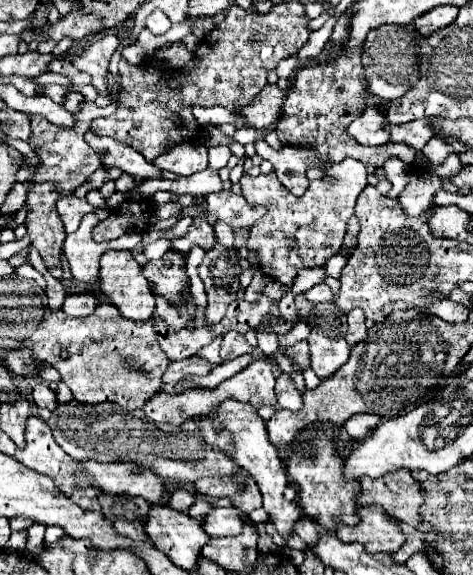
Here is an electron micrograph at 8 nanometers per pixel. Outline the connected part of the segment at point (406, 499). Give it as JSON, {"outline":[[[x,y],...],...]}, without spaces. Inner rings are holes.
{"outline":[[[401,469],[379,479],[361,479],[363,493],[357,497],[357,505],[381,505],[391,517],[409,523],[423,533],[437,531],[433,525],[423,523],[419,509],[425,501],[421,485],[411,477],[409,471]]]}

